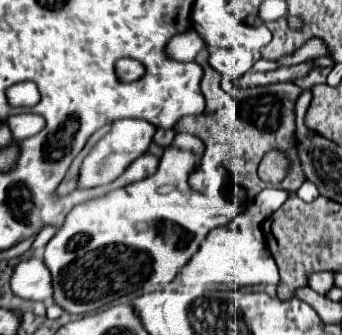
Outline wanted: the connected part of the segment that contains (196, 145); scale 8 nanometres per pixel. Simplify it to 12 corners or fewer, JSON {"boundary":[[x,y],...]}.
{"boundary":[[177,134],[173,146],[193,154],[203,152],[203,142],[193,134]]}

